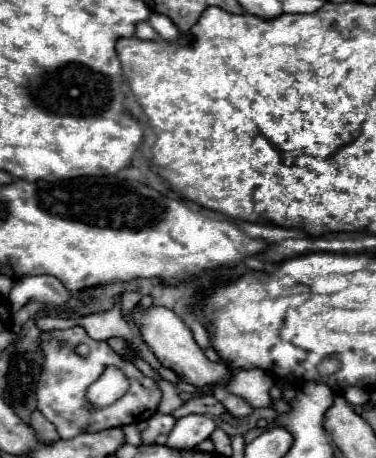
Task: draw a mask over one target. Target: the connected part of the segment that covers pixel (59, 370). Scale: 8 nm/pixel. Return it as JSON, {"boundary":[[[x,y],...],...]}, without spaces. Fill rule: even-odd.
{"boundary":[[[72,327],[66,331],[46,331],[40,337],[40,349],[44,351],[44,367],[42,367],[38,391],[36,391],[38,411],[50,423],[58,427],[58,433],[62,439],[74,439],[76,435],[86,433],[86,431],[96,433],[96,431],[104,431],[110,427],[124,427],[130,423],[140,423],[156,413],[156,407],[162,397],[156,383],[144,373],[140,373],[132,361],[114,353],[106,341],[90,339],[82,327]],[[78,343],[86,343],[90,347],[88,357],[78,357],[74,353],[74,347]],[[108,365],[116,365],[118,369],[124,371],[124,375],[130,379],[130,389],[116,403],[102,407],[102,409],[94,409],[86,399],[86,389],[102,375],[102,371]]]}

